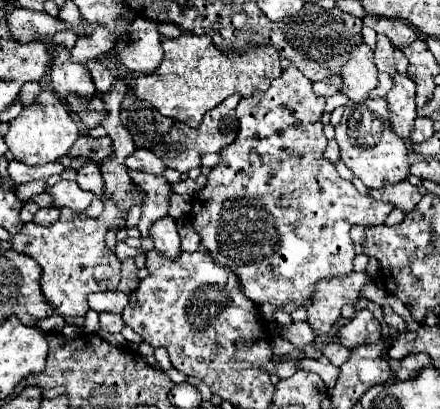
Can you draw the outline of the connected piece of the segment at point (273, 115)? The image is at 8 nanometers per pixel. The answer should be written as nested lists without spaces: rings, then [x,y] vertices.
[[[293,66],[283,70],[283,74],[271,82],[269,90],[243,98],[237,106],[237,140],[221,152],[221,164],[211,170],[207,186],[197,194],[203,204],[195,204],[193,198],[189,218],[201,234],[201,244],[211,252],[215,262],[231,268],[239,276],[245,296],[255,304],[269,302],[279,308],[289,304],[305,308],[317,282],[353,272],[355,250],[349,228],[353,224],[365,228],[383,224],[393,210],[391,204],[358,192],[351,182],[337,174],[327,158],[323,158],[327,148],[321,124],[323,106],[325,98],[315,96],[311,80]]]

